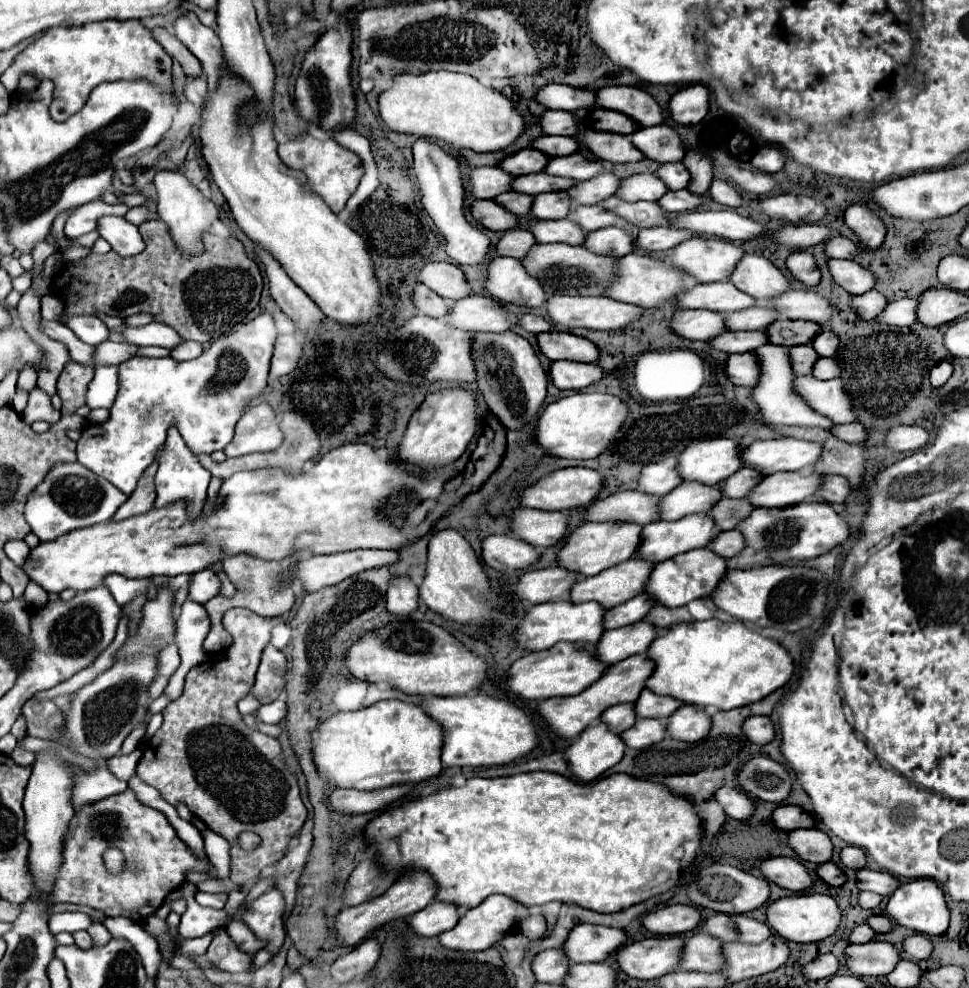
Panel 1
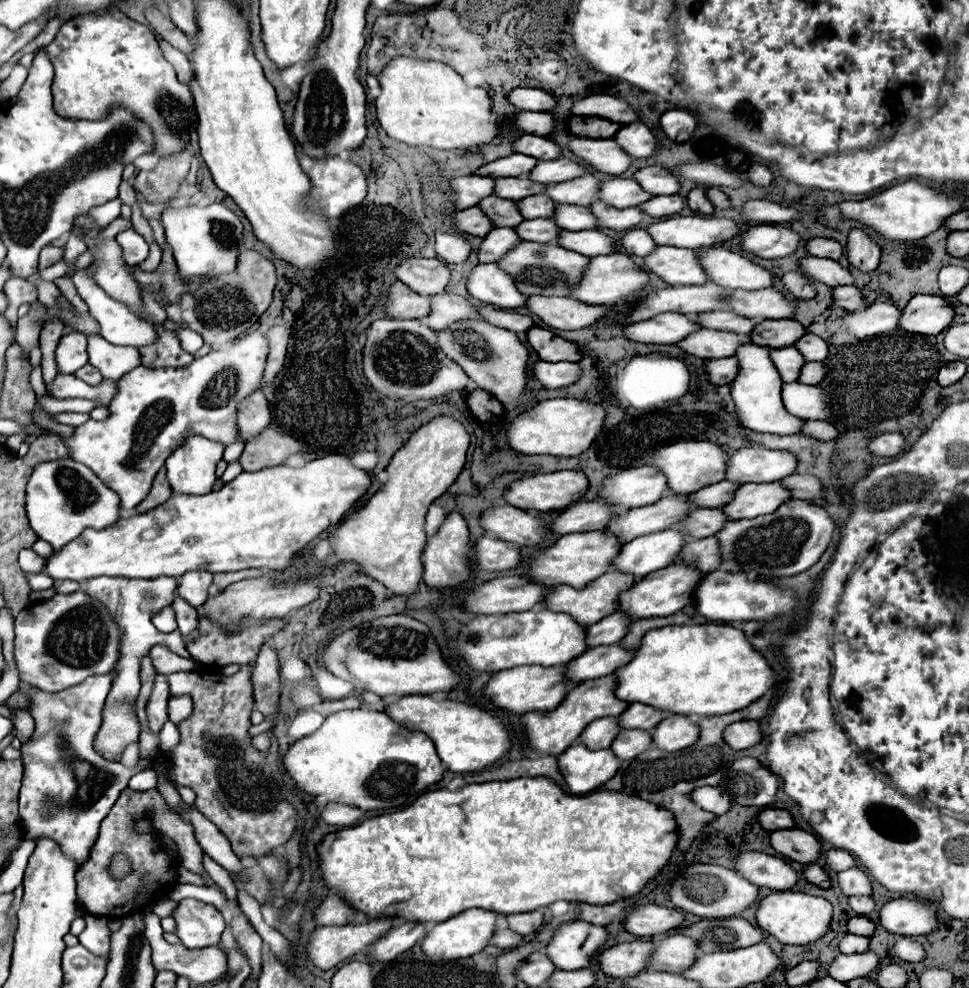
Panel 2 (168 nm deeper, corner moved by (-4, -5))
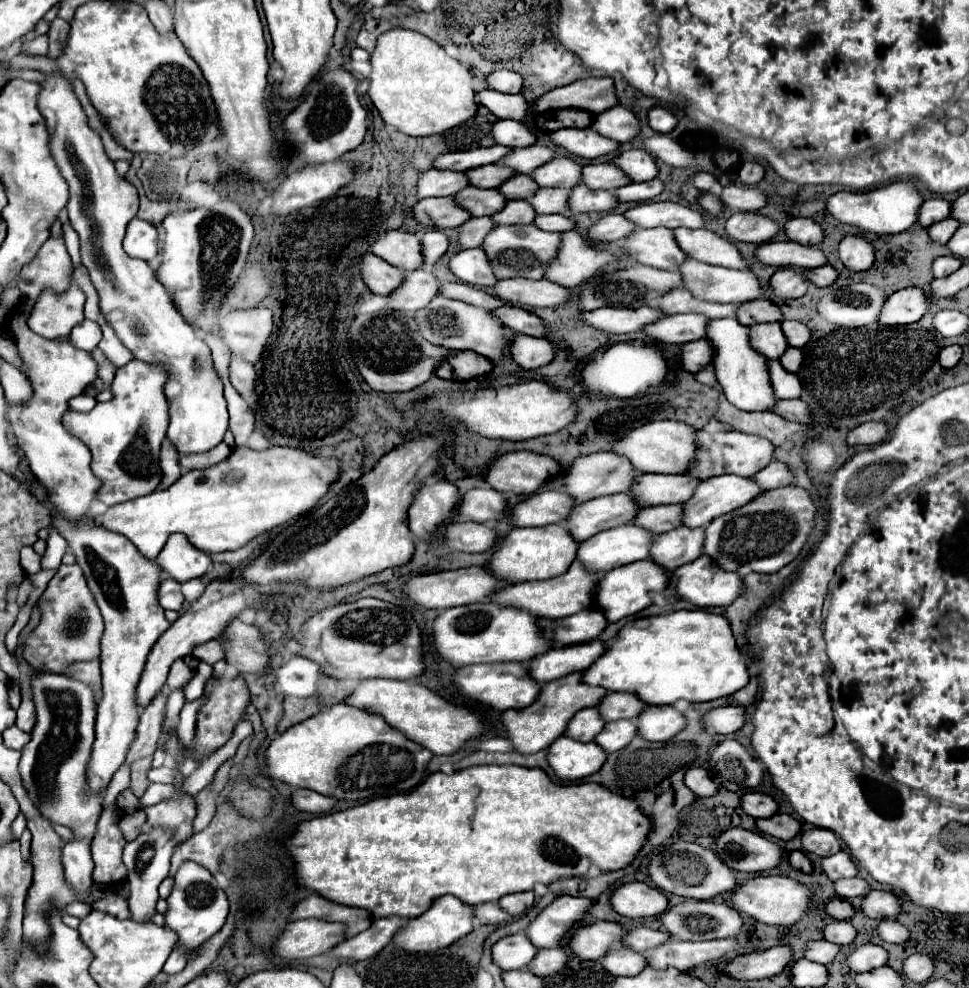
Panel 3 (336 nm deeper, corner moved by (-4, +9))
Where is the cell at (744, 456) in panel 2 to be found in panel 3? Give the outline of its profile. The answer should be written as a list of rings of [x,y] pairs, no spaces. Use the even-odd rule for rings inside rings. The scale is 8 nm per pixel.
[[[729,430],[729,432],[697,432],[697,458],[691,464],[691,470],[687,472],[693,478],[707,480],[713,476],[723,476],[723,474],[737,474],[737,476],[755,476],[759,470],[763,470],[775,456],[775,446],[767,442],[767,438],[759,438],[753,434]]]

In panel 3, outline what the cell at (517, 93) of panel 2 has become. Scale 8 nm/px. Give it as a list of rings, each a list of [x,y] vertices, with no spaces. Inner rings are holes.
[[[497,70],[489,74],[487,84],[495,88],[497,92],[507,92],[507,94],[519,94],[519,92],[509,92],[509,90],[523,90],[523,78],[519,78],[519,74],[511,70]]]

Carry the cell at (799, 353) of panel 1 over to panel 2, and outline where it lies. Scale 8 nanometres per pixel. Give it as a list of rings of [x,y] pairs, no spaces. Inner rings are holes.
[[[795,346],[771,348],[769,354],[771,354],[771,360],[773,360],[775,368],[779,370],[783,382],[795,382],[799,378],[799,368],[805,364],[805,360]]]

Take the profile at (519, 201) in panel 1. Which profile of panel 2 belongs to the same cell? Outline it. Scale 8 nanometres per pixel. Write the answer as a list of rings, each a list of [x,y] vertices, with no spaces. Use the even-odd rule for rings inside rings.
[[[487,196],[479,202],[479,208],[485,212],[485,216],[491,220],[493,226],[511,226],[515,228],[523,216],[517,210],[517,204],[513,200]]]

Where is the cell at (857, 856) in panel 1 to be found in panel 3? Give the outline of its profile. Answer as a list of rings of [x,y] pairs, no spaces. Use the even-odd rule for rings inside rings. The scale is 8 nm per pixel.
[[[813,828],[801,834],[803,840],[803,848],[811,854],[817,854],[821,858],[833,856],[841,850],[841,842],[839,838],[831,832],[831,830],[823,830],[823,828]],[[809,846],[809,848],[807,848]]]

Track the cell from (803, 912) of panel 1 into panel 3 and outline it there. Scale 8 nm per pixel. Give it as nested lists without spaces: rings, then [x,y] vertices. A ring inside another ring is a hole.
[[[757,876],[757,878],[741,884],[735,892],[731,892],[729,902],[741,914],[751,916],[763,924],[793,926],[807,914],[809,902],[811,902],[811,890],[809,890],[809,886],[805,886],[797,880],[791,880],[787,876]]]

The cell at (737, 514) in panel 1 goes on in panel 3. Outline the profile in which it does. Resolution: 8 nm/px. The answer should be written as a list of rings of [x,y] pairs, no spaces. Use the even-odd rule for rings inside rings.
[[[671,504],[671,506],[643,508],[635,520],[639,526],[653,530],[655,534],[663,534],[683,526],[683,506]]]

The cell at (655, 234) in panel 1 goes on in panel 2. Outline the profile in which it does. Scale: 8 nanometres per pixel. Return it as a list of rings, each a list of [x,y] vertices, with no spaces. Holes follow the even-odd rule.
[[[639,228],[627,230],[621,238],[621,246],[629,254],[635,254],[635,256],[647,256],[655,250],[655,242],[651,240],[651,236],[647,236],[647,232],[639,230]]]

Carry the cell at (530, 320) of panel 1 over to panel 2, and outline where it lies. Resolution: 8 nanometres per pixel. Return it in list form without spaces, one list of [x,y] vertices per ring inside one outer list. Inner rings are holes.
[[[479,304],[477,312],[485,322],[495,324],[495,326],[505,328],[505,330],[511,330],[515,334],[523,334],[533,326],[533,320],[527,314],[521,314],[521,312],[515,312],[515,310],[501,310],[501,308]]]

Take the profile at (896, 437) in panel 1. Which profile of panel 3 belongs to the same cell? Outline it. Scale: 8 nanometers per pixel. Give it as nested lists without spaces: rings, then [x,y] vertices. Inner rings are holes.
[[[863,422],[847,434],[847,444],[851,446],[873,446],[889,438],[889,428],[885,422]]]

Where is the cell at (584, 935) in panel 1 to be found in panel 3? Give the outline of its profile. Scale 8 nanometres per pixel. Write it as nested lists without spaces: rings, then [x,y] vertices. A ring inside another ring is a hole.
[[[559,896],[549,904],[527,928],[527,936],[537,948],[557,948],[563,936],[573,928],[575,922],[583,920],[585,912],[593,902],[587,898]]]

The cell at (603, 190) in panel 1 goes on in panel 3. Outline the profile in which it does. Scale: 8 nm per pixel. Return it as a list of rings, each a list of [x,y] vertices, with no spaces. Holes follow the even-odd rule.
[[[559,156],[547,162],[547,166],[539,166],[539,170],[531,172],[529,176],[539,184],[539,186],[559,186],[559,188],[575,188],[581,184],[583,166],[575,162],[573,158]]]

